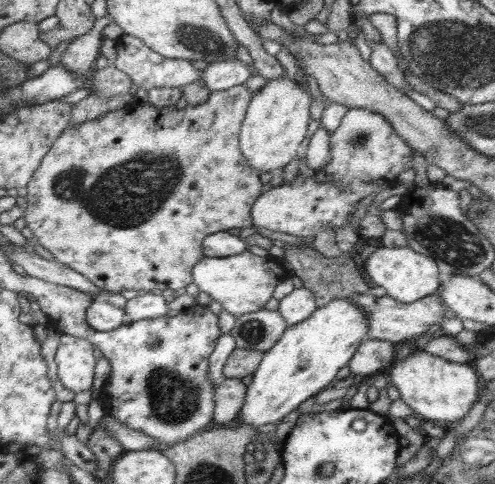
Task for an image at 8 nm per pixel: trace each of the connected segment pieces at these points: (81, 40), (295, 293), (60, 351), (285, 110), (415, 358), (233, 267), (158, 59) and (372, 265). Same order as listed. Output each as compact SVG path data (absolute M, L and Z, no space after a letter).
M108 14L97 18L88 33L76 37L68 44L66 50L61 54L60 64L76 76L89 76L100 55L99 47L104 40L102 29L108 24L112 24L112 18Z
M303 286L295 288L284 299L280 300L277 312L289 326L292 326L309 318L317 308L315 294Z
M62 334L55 354L57 375L71 393L92 389L96 368L95 347L85 338Z
M276 78L252 95L239 134L240 150L258 175L282 171L297 160L298 148L308 132L311 96L304 81Z
M413 347L413 351L402 361L393 362L388 370L392 384L398 389L400 398L425 421L459 424L478 400L479 374L472 362L455 363L434 356L430 352Z
M248 250L235 256L222 258L206 257L194 265L192 270L193 282L200 292L209 294L212 301L222 305L234 317L242 314L259 312L265 309L267 302L273 298L272 292L279 282L290 274L282 264L282 259L268 256L256 256Z
M123 33L115 44L117 58L114 65L118 70L124 71L134 84L144 90L150 88L183 87L200 78L200 70L194 68L192 61L180 58L166 58L144 44L137 36Z
M382 247L372 250L365 264L366 272L373 284L382 286L386 294L402 303L420 301L425 296L438 291L442 282L439 279L439 268L434 259L419 254L409 247Z

